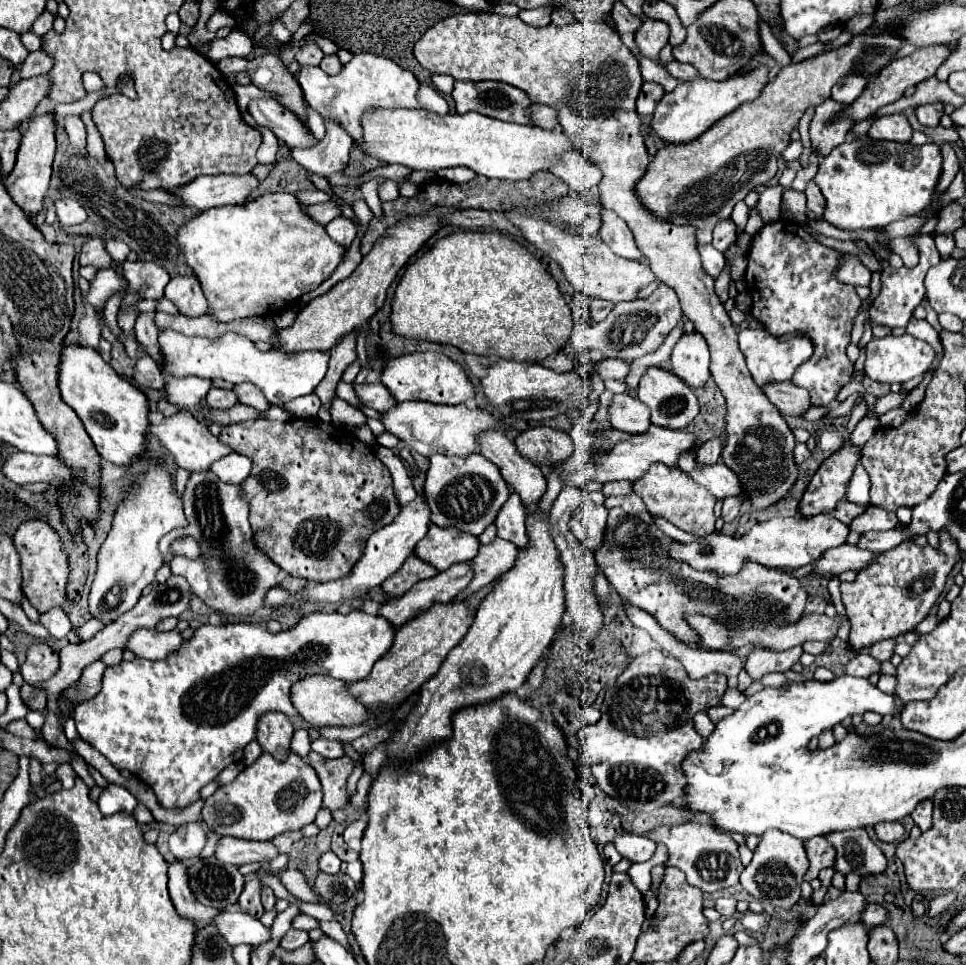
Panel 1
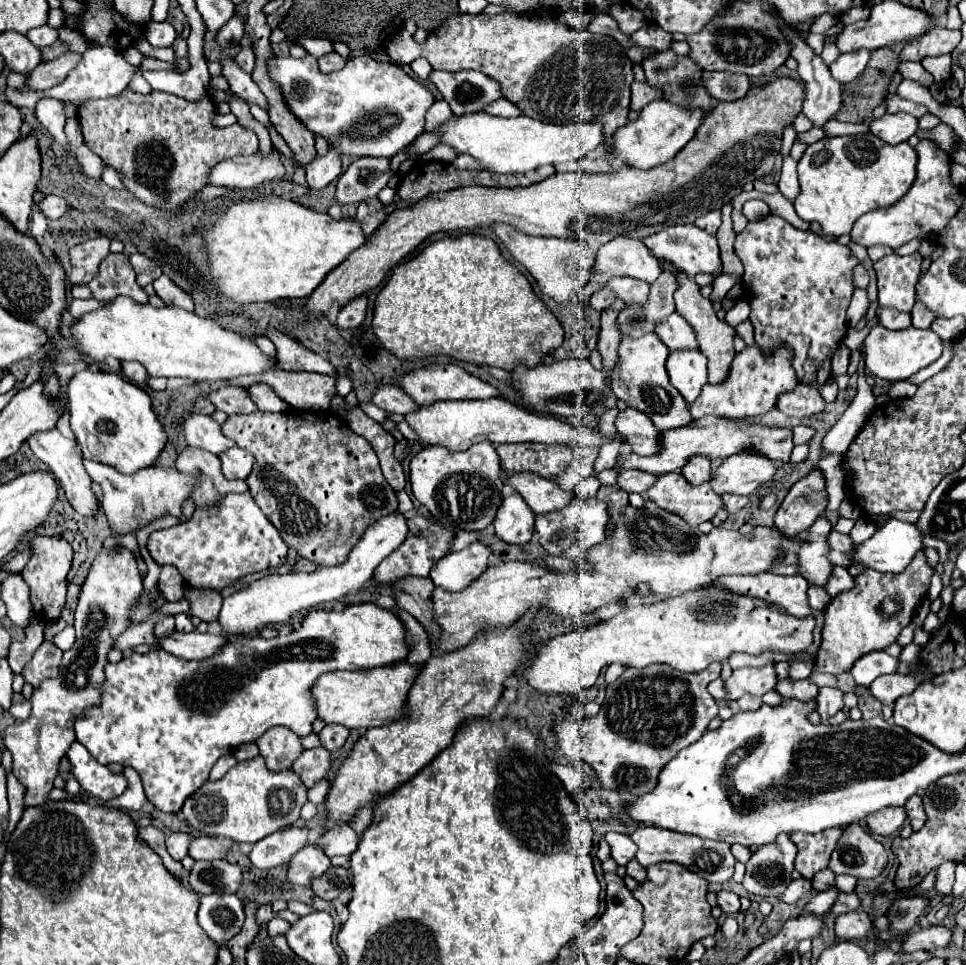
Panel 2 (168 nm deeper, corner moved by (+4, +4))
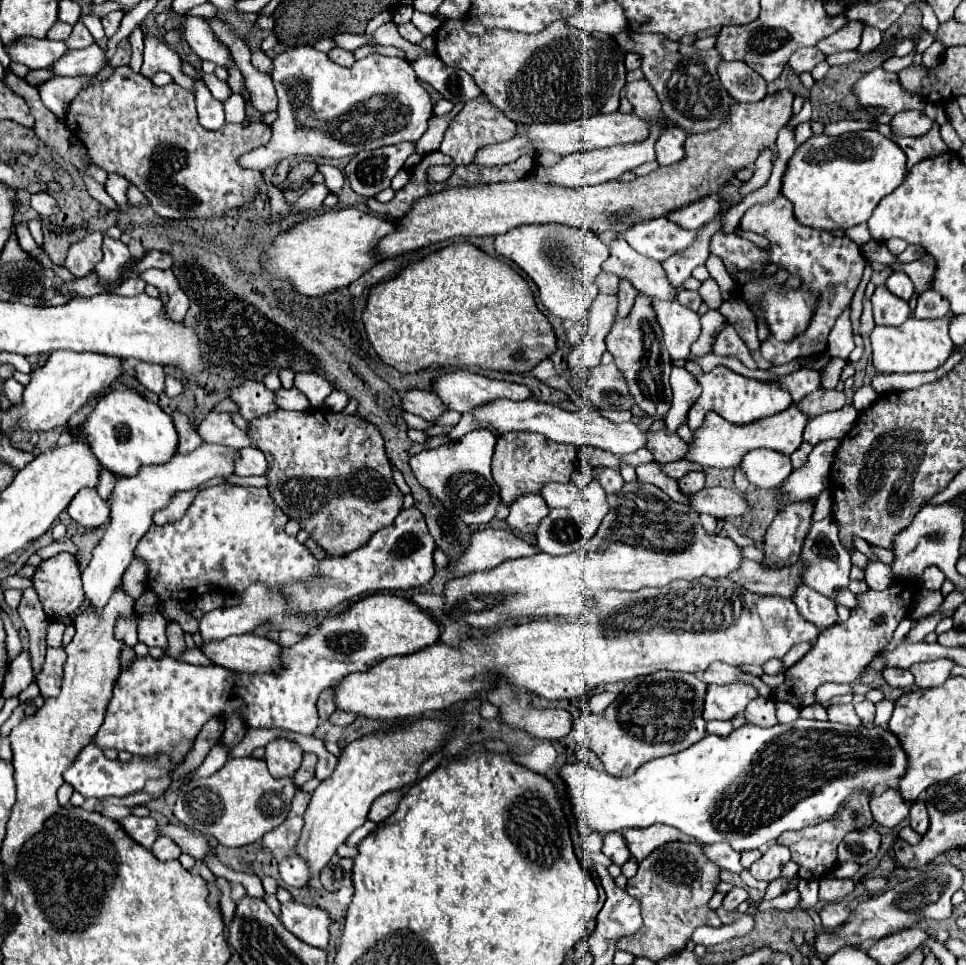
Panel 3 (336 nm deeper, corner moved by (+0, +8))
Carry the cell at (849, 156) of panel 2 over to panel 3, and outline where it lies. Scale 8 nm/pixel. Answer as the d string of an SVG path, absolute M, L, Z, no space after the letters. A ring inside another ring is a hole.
M877 130L845 132L841 136L811 136L787 162L781 194L793 204L799 224L819 230L851 228L867 222L875 206L905 178L905 152Z

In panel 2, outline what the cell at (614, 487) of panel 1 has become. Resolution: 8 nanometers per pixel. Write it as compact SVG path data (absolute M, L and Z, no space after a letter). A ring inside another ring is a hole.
M631 470L631 472L621 472L617 478L617 486L625 492L645 492L651 484L655 482L655 476L647 474L647 472L639 472L639 470Z

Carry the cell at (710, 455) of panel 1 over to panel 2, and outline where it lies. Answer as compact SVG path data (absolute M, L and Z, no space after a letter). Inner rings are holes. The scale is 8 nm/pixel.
M695 454L691 456L691 460L687 460L681 472L691 484L703 484L711 478L711 460L707 456Z

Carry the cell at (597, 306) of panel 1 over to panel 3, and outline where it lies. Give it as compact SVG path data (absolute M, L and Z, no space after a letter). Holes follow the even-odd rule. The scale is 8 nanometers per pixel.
M603 272L597 276L597 286L599 290L603 292L617 292L617 286L619 286L619 278L615 274L609 274L609 272Z

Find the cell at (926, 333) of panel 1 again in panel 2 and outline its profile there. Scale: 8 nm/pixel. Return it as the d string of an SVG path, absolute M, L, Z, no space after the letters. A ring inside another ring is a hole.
M877 308L877 316L881 320L881 326L885 326L889 330L911 328L911 314L907 314L907 312L895 312L895 310Z

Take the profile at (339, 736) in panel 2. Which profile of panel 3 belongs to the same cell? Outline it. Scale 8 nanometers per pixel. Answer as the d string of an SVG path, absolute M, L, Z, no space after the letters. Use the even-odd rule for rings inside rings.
M337 708L337 710L331 714L331 718L329 718L329 720L331 720L333 724L347 726L347 724L351 724L355 718L357 718L357 714L355 714L355 712L345 712L345 710L339 710L339 708Z

